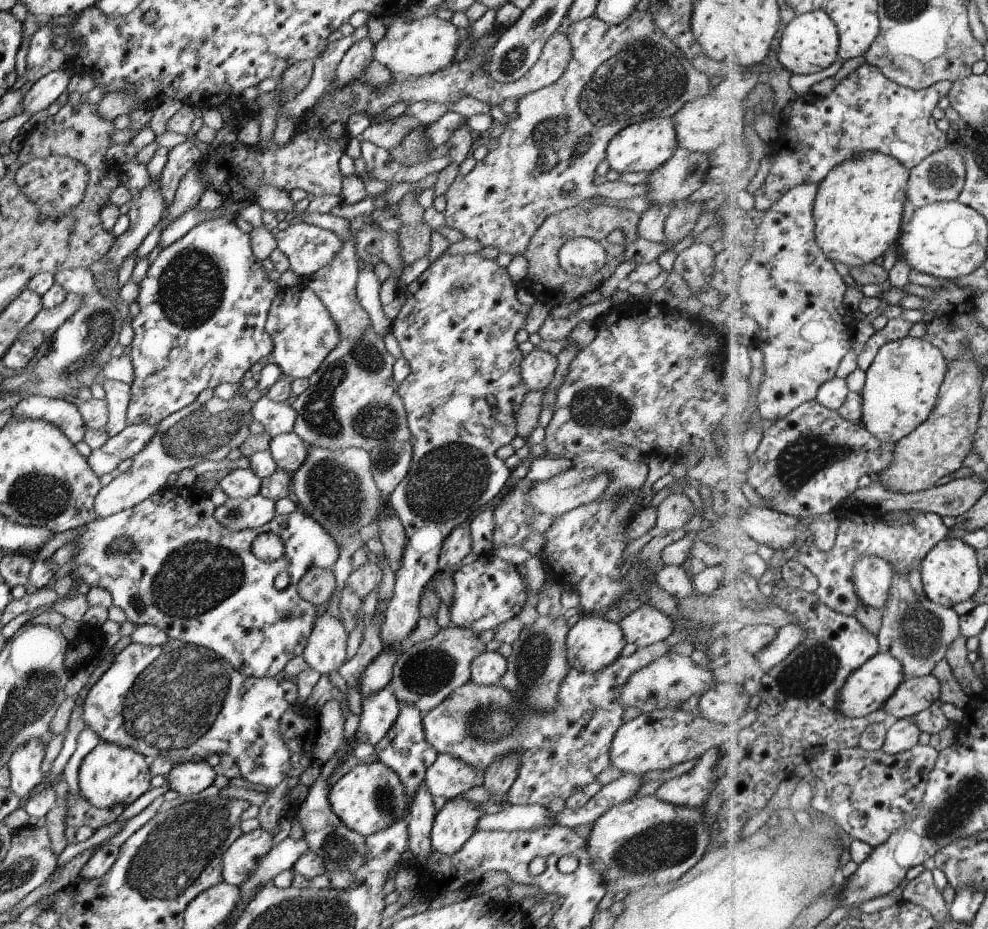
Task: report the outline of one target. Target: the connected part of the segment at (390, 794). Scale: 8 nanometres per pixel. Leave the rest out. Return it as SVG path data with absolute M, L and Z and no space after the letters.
M379 761L368 764L361 762L351 767L349 772L330 786L327 798L331 812L349 830L364 837L386 829L397 821L404 814L408 804L399 777Z

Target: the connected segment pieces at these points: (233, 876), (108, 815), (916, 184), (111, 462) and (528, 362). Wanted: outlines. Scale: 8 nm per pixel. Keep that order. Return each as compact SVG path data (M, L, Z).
M257 827L255 830L242 833L222 854L220 873L223 882L238 886L243 883L257 866L273 844L273 835Z
M69 792L65 796L65 802L64 826L89 827L94 831L111 824L125 808L122 805L115 805L111 808L98 809L81 795L75 796Z
M949 145L912 168L907 196L916 210L941 201L957 201L965 185L966 161L957 152L957 147Z
M126 425L121 432L107 438L99 448L89 453L86 458L89 468L98 478L113 472L121 460L135 456L155 431L156 426Z
M533 349L520 362L520 375L529 391L542 391L550 384L557 359L550 353Z

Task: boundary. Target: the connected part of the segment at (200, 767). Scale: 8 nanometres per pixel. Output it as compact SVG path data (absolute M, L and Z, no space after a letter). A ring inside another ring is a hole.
M203 761L179 762L166 774L168 790L181 796L197 794L211 785L215 778L213 769Z

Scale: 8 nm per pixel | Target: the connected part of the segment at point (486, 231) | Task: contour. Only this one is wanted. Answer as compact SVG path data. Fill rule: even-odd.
M634 10L625 20L613 25L604 23L597 17L591 16L585 20L571 23L567 27L565 35L570 46L571 56L562 76L553 84L548 84L535 92L530 92L520 99L517 98L514 110L515 118L509 119L504 124L502 132L497 138L489 138L484 142L488 150L486 156L477 161L473 168L464 176L458 174L444 192L444 225L452 229L455 228L464 237L478 242L481 247L493 246L493 248L497 248L499 253L507 252L507 254L511 254L513 257L521 255L526 249L527 243L530 242L532 234L539 228L546 216L574 207L581 200L597 195L596 186L593 185L595 167L601 160L606 158L607 143L615 136L616 132L630 124L638 123L648 118L672 117L686 102L717 89L711 79L707 78L702 72L696 71L690 65L684 54L655 26L647 11Z

